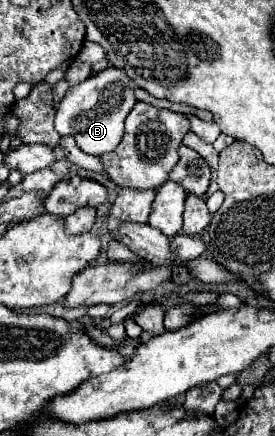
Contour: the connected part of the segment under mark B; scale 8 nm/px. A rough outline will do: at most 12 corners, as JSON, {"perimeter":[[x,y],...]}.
{"perimeter":[[106,68],[70,88],[56,132],[112,152],[134,108],[130,78]]}

